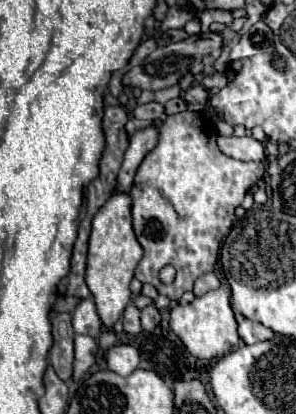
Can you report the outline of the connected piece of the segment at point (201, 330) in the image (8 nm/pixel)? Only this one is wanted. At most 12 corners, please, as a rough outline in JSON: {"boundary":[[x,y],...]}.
{"boundary":[[229,290],[171,308],[171,330],[195,358],[239,344]]}

